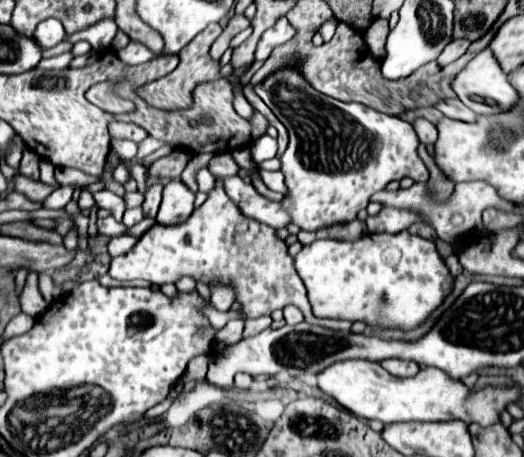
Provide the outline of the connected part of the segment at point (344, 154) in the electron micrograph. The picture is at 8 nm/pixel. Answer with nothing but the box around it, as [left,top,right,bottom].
[255,69,430,231]

